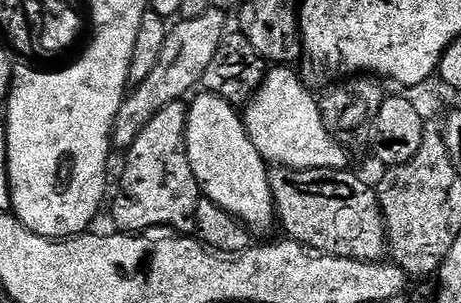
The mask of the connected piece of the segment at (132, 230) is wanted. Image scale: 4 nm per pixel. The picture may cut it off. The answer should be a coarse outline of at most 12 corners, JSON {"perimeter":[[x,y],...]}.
{"perimeter":[[185,100],[125,150],[110,213],[131,235],[194,229]]}

